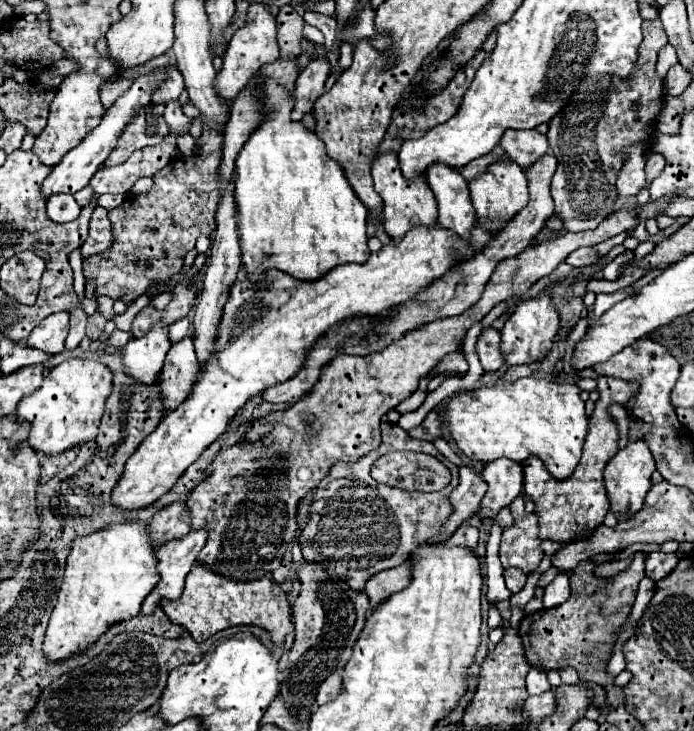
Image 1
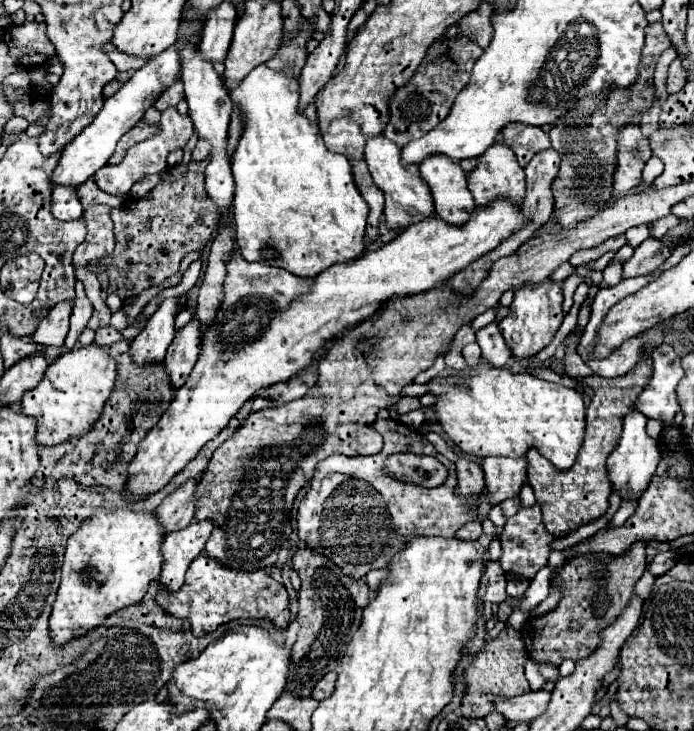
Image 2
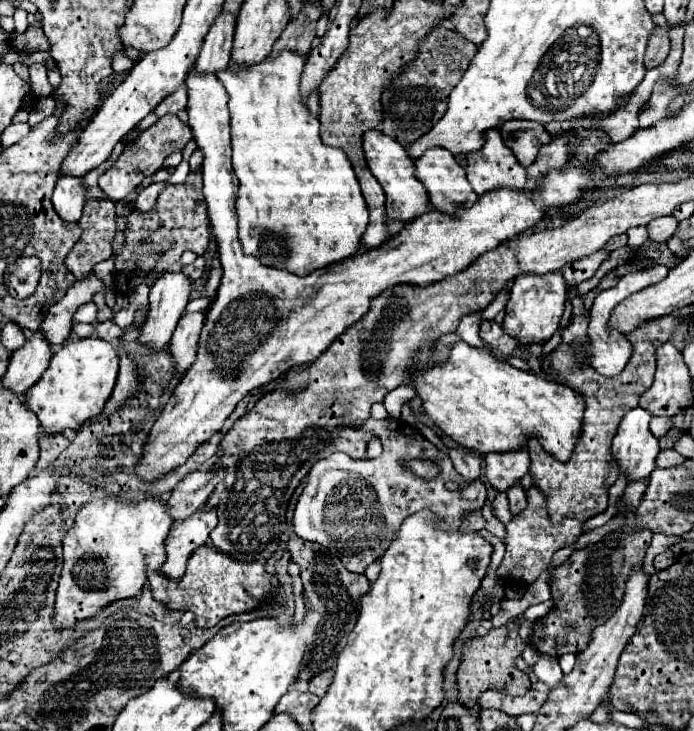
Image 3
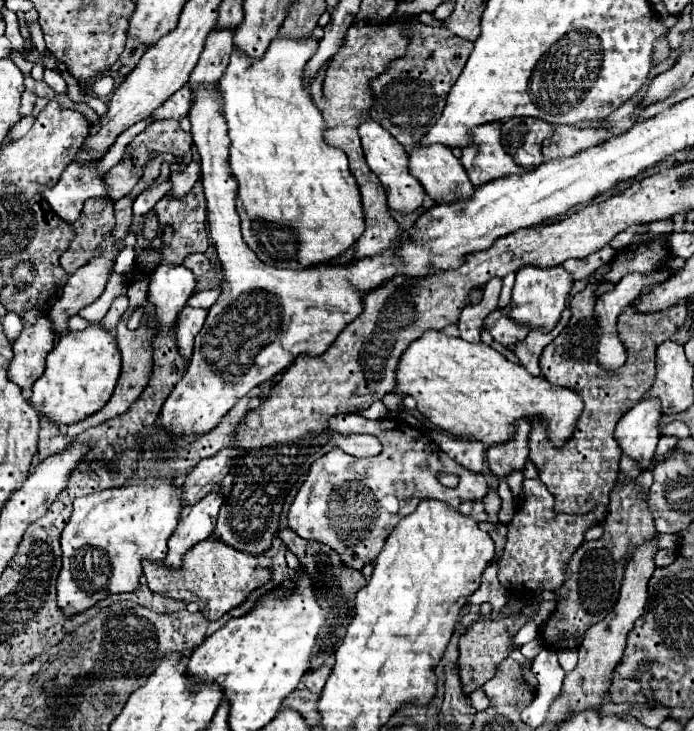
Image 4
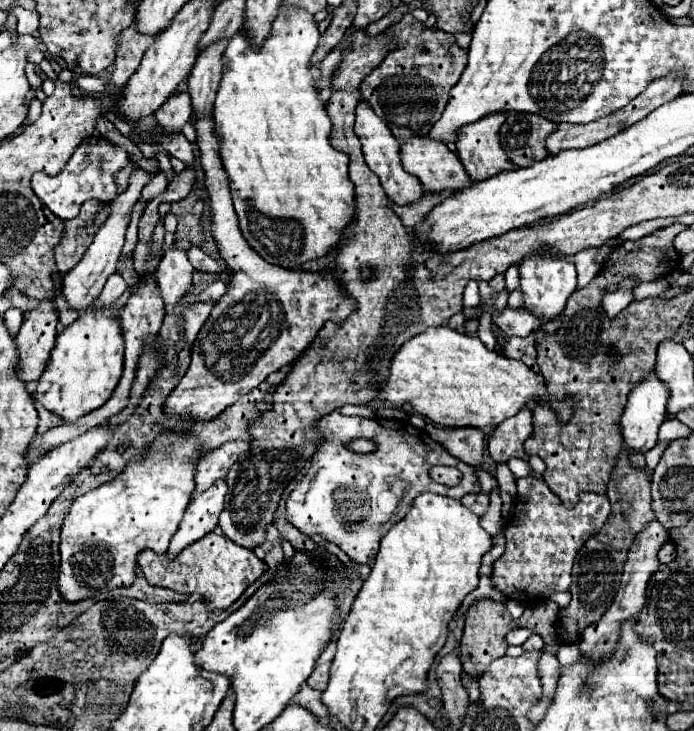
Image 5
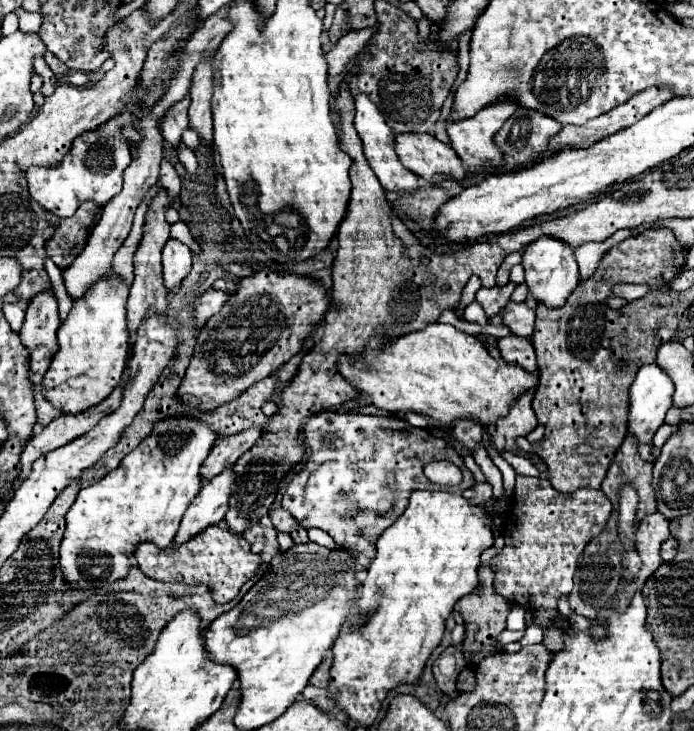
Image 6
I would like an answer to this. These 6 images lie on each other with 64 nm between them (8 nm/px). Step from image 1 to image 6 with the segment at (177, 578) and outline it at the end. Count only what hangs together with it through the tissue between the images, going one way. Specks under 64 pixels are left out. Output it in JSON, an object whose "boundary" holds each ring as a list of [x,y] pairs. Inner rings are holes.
{"boundary":[[[228,468],[200,488],[198,496],[190,502],[180,522],[180,528],[172,542],[174,546],[184,544],[186,540],[192,540],[192,536],[206,530],[210,524],[218,524],[224,518],[228,510],[228,496],[230,496],[230,488],[234,480],[236,476],[232,468]]]}

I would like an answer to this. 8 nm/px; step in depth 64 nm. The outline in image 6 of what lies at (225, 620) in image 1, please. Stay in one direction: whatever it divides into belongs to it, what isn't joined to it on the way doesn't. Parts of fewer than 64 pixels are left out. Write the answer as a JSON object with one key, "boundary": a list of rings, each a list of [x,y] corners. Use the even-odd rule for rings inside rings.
{"boundary":[[[218,524],[206,528],[202,534],[194,536],[190,542],[178,548],[168,546],[160,550],[154,544],[144,542],[136,548],[134,558],[138,560],[140,570],[154,580],[208,586],[216,604],[232,602],[242,584],[248,582],[262,564],[262,558],[250,550],[250,544],[242,536],[234,536],[228,528],[220,528]]]}

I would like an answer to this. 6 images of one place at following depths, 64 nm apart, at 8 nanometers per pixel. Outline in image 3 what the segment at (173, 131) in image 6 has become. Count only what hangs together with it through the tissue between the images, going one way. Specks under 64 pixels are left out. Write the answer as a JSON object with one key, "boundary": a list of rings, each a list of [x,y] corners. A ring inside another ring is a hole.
{"boundary":[[[178,88],[174,90],[170,96],[166,96],[166,100],[162,100],[158,106],[156,106],[156,114],[158,116],[164,116],[164,114],[178,114],[180,110],[186,108],[186,102],[188,102],[188,96],[186,96],[186,88]]]}

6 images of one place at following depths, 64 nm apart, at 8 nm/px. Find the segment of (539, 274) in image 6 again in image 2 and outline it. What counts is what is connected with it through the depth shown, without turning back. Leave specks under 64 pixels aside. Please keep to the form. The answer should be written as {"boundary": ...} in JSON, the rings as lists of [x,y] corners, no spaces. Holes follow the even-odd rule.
{"boundary":[[[542,282],[536,286],[524,286],[514,292],[514,302],[510,306],[510,314],[498,324],[512,356],[516,358],[530,358],[546,348],[556,330],[560,328],[564,318],[562,312],[562,286],[558,282]]]}

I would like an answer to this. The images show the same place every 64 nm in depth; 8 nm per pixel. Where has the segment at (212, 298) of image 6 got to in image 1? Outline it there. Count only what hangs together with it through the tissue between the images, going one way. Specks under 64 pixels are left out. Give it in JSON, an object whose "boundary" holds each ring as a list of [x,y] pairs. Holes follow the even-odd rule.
{"boundary":[[[184,338],[170,348],[164,368],[158,374],[164,410],[178,408],[178,404],[182,404],[186,396],[190,396],[190,388],[194,386],[194,372],[198,372],[198,368],[200,364],[194,352],[192,338]]]}

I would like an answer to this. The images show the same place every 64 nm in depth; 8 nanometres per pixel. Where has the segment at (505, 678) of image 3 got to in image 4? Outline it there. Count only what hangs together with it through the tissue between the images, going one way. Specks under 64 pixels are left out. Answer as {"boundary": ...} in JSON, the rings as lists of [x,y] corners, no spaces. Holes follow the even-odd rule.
{"boundary":[[[510,616],[506,620],[492,620],[492,618],[484,618],[482,622],[474,622],[472,628],[460,638],[460,658],[458,658],[458,674],[460,674],[460,682],[462,682],[462,690],[466,696],[470,696],[474,690],[482,688],[482,684],[486,684],[486,680],[490,680],[490,676],[494,676],[494,672],[498,670],[498,664],[502,664],[502,660],[508,658],[508,654],[512,650],[516,650],[514,646],[514,636],[516,632],[528,622],[530,618],[526,616]]]}

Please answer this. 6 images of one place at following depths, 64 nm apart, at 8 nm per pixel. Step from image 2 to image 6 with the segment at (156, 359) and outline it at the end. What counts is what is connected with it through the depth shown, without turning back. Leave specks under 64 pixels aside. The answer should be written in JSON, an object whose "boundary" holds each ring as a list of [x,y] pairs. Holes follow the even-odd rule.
{"boundary":[[[170,238],[162,250],[162,278],[166,290],[172,292],[176,286],[180,286],[188,276],[190,268],[192,268],[192,254],[188,246]]]}

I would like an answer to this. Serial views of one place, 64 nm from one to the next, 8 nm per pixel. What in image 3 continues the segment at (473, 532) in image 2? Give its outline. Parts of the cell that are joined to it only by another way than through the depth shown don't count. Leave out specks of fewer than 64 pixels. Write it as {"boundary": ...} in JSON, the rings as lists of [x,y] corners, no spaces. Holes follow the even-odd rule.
{"boundary":[[[474,512],[474,514],[470,514],[470,516],[466,516],[466,520],[462,522],[462,528],[460,528],[460,532],[480,532],[482,528],[484,528],[484,518],[482,518],[482,514],[480,512]]]}

